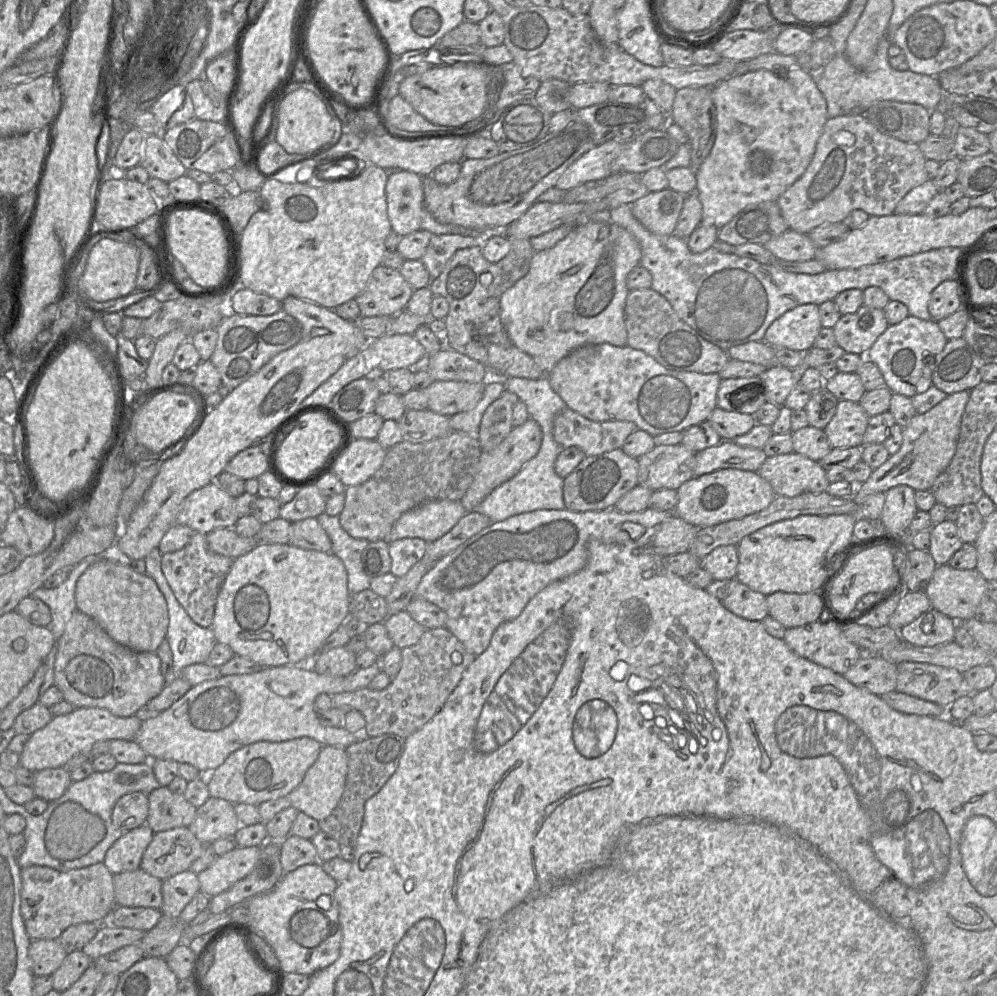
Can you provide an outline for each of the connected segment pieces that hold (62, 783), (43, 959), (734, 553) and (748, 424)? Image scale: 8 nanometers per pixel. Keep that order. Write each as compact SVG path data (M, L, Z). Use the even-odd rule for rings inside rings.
M64 767L47 768L35 772L32 788L36 797L50 802L63 796L72 782L71 773Z
M34 940L29 946L32 971L35 976L52 975L67 955L67 951L58 940Z
M723 545L713 549L701 560L713 580L735 579L739 563L737 545Z
M719 407L713 410L708 421L722 440L734 440L756 425L753 415L725 411Z

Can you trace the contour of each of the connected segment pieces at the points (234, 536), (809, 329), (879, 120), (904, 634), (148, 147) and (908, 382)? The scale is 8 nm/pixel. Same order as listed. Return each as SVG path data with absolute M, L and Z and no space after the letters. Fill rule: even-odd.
M217 528L207 533L206 539L213 552L233 559L250 552L259 543L257 537L243 537L234 528Z
M803 304L773 321L766 330L764 342L772 347L808 351L814 347L821 328L819 306Z
M879 101L863 115L881 133L907 143L920 143L930 135L930 111L919 104Z
M931 608L899 630L901 638L910 644L931 647L954 641L957 621Z
M162 135L146 136L140 165L151 178L166 183L186 175L186 168L165 143Z
M909 315L901 322L889 325L867 352L866 358L877 365L884 377L885 386L892 393L911 398L932 386L932 373L937 356L948 341L938 322Z

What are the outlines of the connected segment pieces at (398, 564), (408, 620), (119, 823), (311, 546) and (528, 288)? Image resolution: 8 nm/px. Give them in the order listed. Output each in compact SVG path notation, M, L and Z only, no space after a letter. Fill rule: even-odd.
M402 538L389 543L390 572L397 578L404 576L423 558L427 545L428 542L420 538Z
M406 610L390 614L384 624L394 646L400 649L416 644L426 631Z
M141 791L127 793L116 802L112 821L115 826L127 832L146 824L149 809L148 795Z
M306 518L291 523L289 544L303 549L331 552L332 542L317 518Z
M588 221L577 225L564 239L560 240L555 246L542 251L536 251L530 262L528 273L519 279L511 288L506 290L500 300L500 319L511 342L521 351L530 355L535 362L543 369L545 375L567 354L574 349L586 344L608 343L616 347L627 345L627 331L624 323L624 309L629 289L626 278L629 272L640 265L641 249L637 239L628 230L613 224L612 222Z

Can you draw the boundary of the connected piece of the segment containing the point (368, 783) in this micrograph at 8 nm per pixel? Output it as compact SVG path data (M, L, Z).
M387 733L379 736L367 736L346 747L348 772L344 792L331 814L319 821L321 831L327 833L342 846L355 847L362 827L365 803L378 793L400 764L405 750L405 738Z

